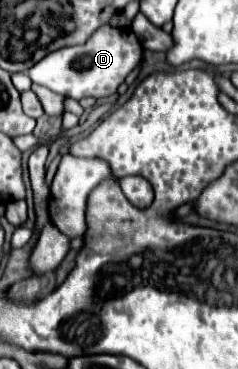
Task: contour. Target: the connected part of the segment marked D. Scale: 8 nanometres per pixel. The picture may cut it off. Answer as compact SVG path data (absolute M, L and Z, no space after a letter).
M98 27L88 43L80 47L62 47L60 51L48 53L40 63L28 71L30 79L38 85L48 87L54 93L60 93L64 97L82 99L82 97L110 97L116 93L118 85L128 77L128 73L140 63L142 59L142 47L136 39L136 35L130 29L118 29L118 27Z

